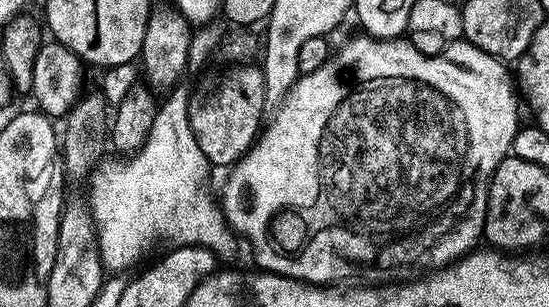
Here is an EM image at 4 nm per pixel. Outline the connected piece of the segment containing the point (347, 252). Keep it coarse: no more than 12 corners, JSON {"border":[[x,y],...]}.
{"border":[[353,38],[220,209],[262,271],[482,241],[506,63]]}

